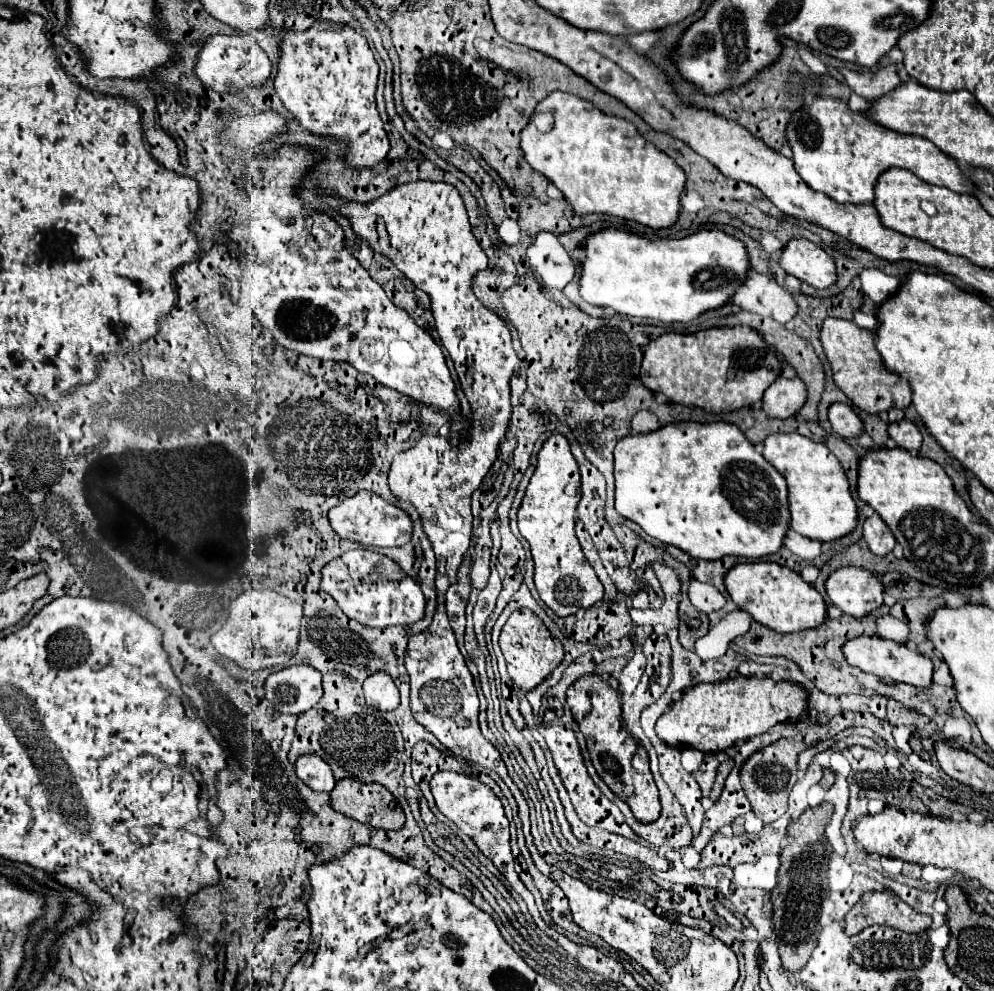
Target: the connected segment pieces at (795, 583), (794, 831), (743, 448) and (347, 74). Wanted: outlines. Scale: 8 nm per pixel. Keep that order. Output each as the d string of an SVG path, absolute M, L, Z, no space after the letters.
M740 562L734 564L726 576L724 584L734 604L748 612L752 620L776 632L798 632L806 628L816 628L826 618L826 604L822 596L800 578L798 572L776 564L776 562Z
M822 804L816 808L806 810L798 820L790 822L786 830L788 844L780 854L782 866L778 870L778 884L772 890L772 902L774 902L774 928L780 934L780 958L784 968L790 972L798 972L806 966L810 960L818 930L812 924L812 918L808 914L820 912L820 906L826 896L828 886L828 860L832 854L832 846L828 846L828 838L824 838L824 826L828 824L828 818L832 816L832 808Z
M674 422L654 432L628 434L614 450L614 478L618 514L636 522L648 536L672 544L692 558L744 556L756 560L776 552L788 530L788 492L782 474L728 422Z
M316 22L306 32L286 34L280 54L274 86L286 110L312 134L344 146L348 168L372 168L382 162L390 146L374 100L378 64L366 38L348 26Z

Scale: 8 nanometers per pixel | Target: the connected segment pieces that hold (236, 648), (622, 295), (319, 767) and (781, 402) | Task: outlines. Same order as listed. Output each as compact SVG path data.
M246 590L230 604L228 620L212 636L212 646L250 672L286 664L296 654L300 620L302 606L290 598L272 590Z
M602 228L594 234L590 234L586 240L584 240L584 254L586 258L582 260L582 276L580 276L580 296L590 302L590 304L596 304L596 306L610 306L614 308L616 312L620 314L626 314L626 316L638 316L638 318L656 318L656 320L662 320L662 322L690 322L692 318L696 318L698 314L706 312L706 310L714 310L714 308L720 308L724 306L726 302L730 302L730 296L736 292L736 286L740 286L740 280L744 280L744 274L748 272L748 256L746 256L746 250L744 250L744 244L728 234L724 234L722 230L702 230L702 232L696 232L696 234L690 234L690 236L684 236L680 240L648 240L648 238L642 238L638 234L632 234L632 232L626 232L626 230L620 230L620 228Z
M312 754L300 756L294 764L294 770L296 770L296 776L314 792L330 792L336 784L336 778L332 776L330 766L318 756L312 756Z
M776 378L762 398L762 410L770 418L794 416L806 400L806 386L798 378Z

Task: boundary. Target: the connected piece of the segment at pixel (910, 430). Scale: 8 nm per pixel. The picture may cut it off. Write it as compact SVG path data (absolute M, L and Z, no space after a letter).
M900 420L900 422L890 424L888 434L900 448L904 448L908 452L918 450L922 444L922 434L910 420Z

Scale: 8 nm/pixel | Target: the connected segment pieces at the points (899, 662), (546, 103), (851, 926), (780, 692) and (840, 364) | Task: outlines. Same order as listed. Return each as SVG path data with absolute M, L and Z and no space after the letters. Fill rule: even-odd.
M858 636L848 640L842 646L844 658L850 666L860 668L862 672L868 674L876 674L882 680L892 680L892 682L906 682L912 686L920 686L926 688L932 684L932 662L930 658L924 658L922 654L916 654L912 650L908 650L904 644L892 642L892 640L882 640L878 636Z
M550 92L520 132L520 150L524 160L564 194L576 214L610 214L650 228L668 228L678 218L684 170L646 142L634 124L606 116L578 96Z
M884 890L884 892L870 892L862 896L862 900L846 914L844 934L856 936L858 932L862 932L872 924L884 924L910 934L910 932L928 930L932 918L914 912L894 892Z
M736 676L722 682L710 682L710 684L696 684L692 686L678 702L670 706L668 712L662 714L662 718L656 722L656 734L660 740L664 740L668 746L674 748L696 748L700 752L720 752L730 746L734 746L740 740L758 736L768 732L778 722L786 722L788 718L798 718L806 710L806 698L808 694L790 682L774 682L770 678L756 678L756 676Z
M826 318L822 332L820 332L820 342L822 342L826 358L832 366L832 378L834 378L836 386L860 410L870 412L870 414L878 414L878 412L886 412L890 408L906 408L912 402L910 384L904 378L890 374L884 368L884 364L880 362L880 354L876 352L870 330L858 328L850 320Z

